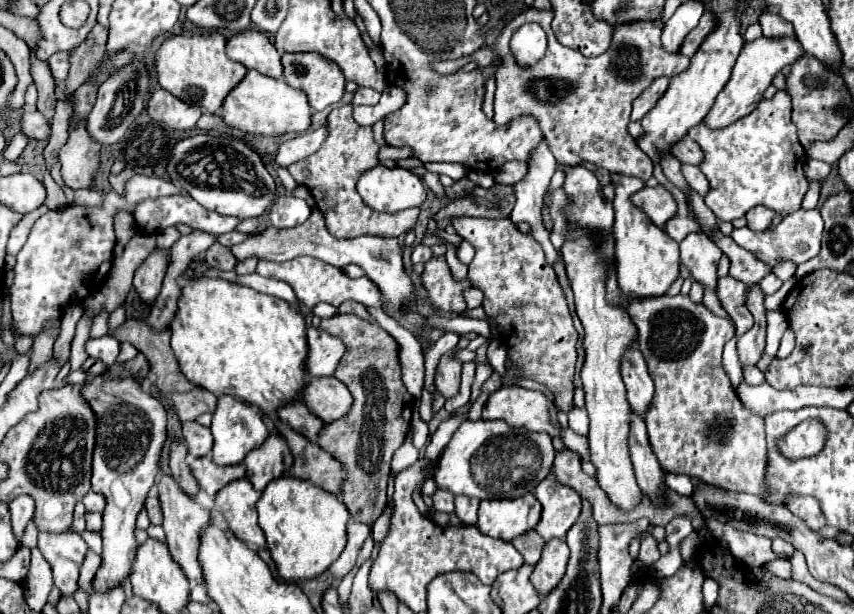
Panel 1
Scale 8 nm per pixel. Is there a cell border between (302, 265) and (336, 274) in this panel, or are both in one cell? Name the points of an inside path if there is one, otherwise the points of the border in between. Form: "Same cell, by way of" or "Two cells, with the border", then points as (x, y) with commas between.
Same cell, by way of (306, 269)

